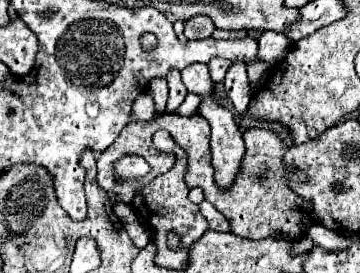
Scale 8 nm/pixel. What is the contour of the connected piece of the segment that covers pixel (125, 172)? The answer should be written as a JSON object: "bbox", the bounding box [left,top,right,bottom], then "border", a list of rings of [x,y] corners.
{"bbox":[115,155,149,179],"border":[[[127,155],[127,157],[121,157],[115,165],[115,171],[119,177],[123,179],[129,179],[129,177],[141,177],[149,171],[149,165],[145,163],[145,159],[137,157],[137,155]]]}

